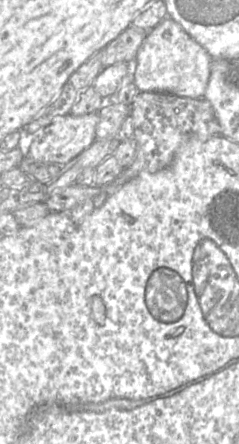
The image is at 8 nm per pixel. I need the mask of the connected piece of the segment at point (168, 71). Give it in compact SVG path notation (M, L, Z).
M166 17L147 36L136 56L133 81L139 92L159 92L201 98L210 78L212 57L174 20Z

